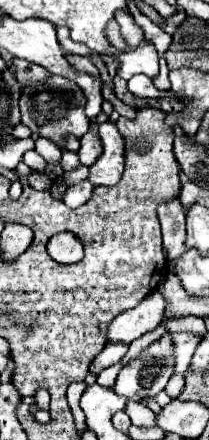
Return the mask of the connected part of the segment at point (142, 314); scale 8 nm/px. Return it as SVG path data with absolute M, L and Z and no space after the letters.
M158 291L148 295L140 305L134 309L126 309L120 315L116 315L106 329L106 341L108 343L132 343L146 331L152 331L156 323L160 323L164 311L164 299Z

